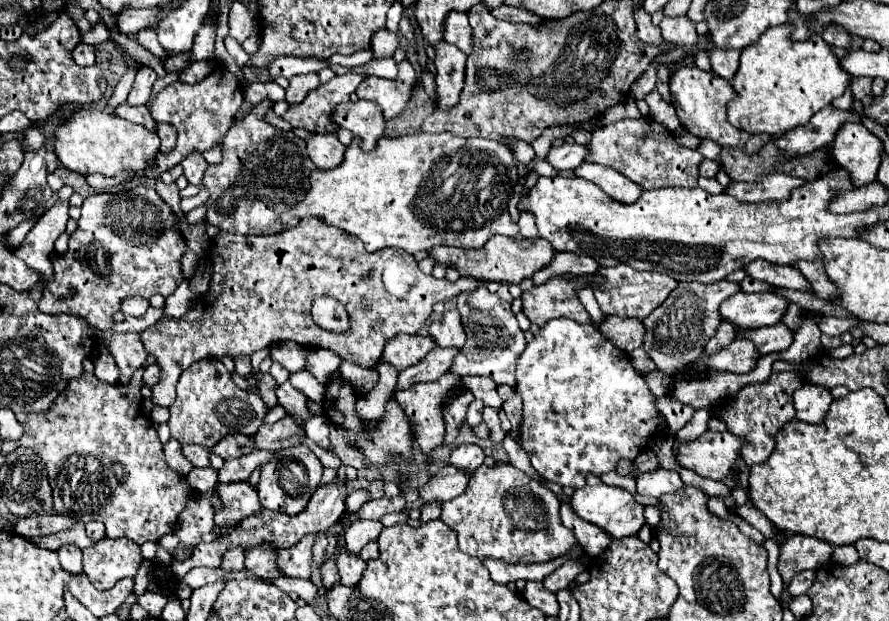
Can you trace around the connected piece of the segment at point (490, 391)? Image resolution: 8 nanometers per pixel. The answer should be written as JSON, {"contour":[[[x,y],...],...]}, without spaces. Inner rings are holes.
{"contour":[[[468,376],[468,378],[462,378],[464,386],[474,394],[474,398],[482,400],[486,406],[494,406],[494,408],[502,408],[504,400],[498,396],[496,392],[496,384],[494,380],[490,378],[482,378],[482,376]]]}

